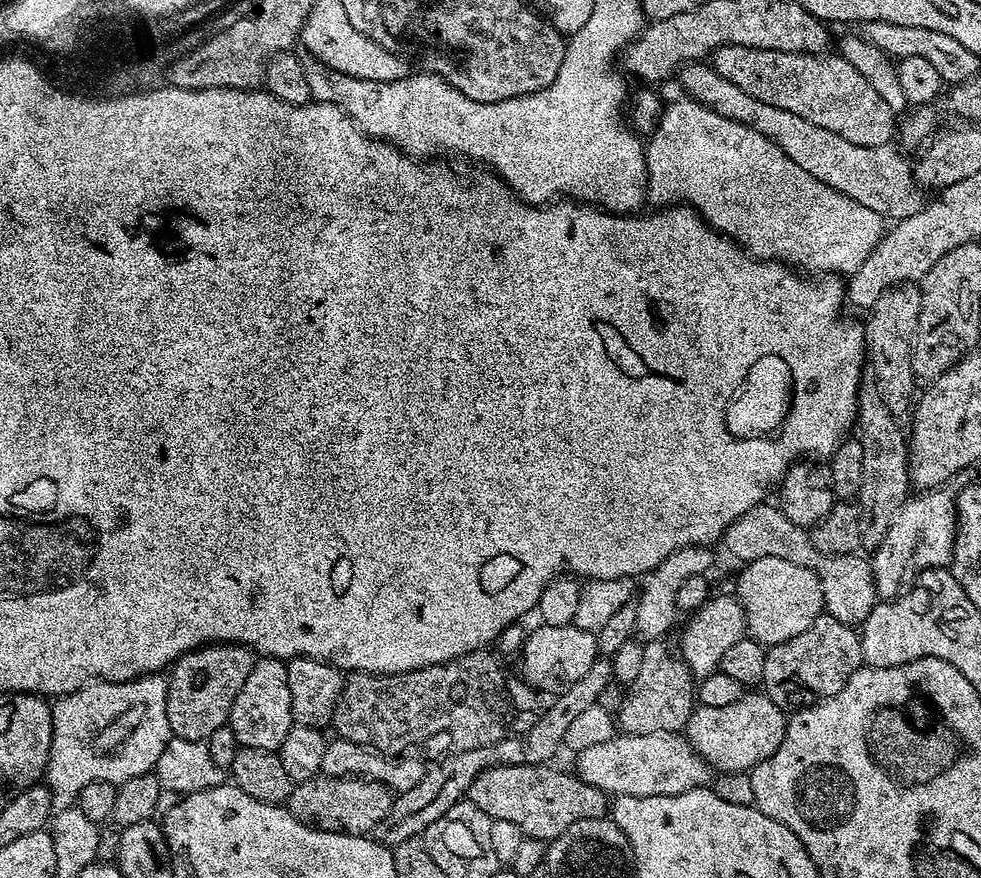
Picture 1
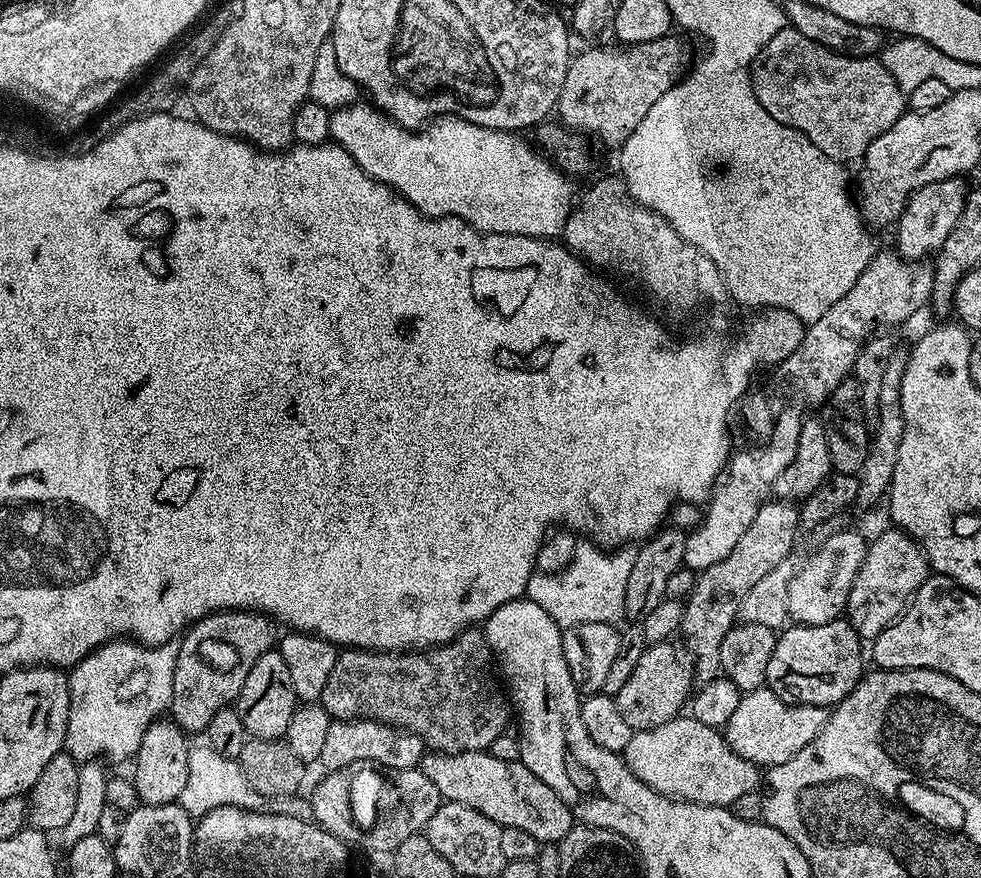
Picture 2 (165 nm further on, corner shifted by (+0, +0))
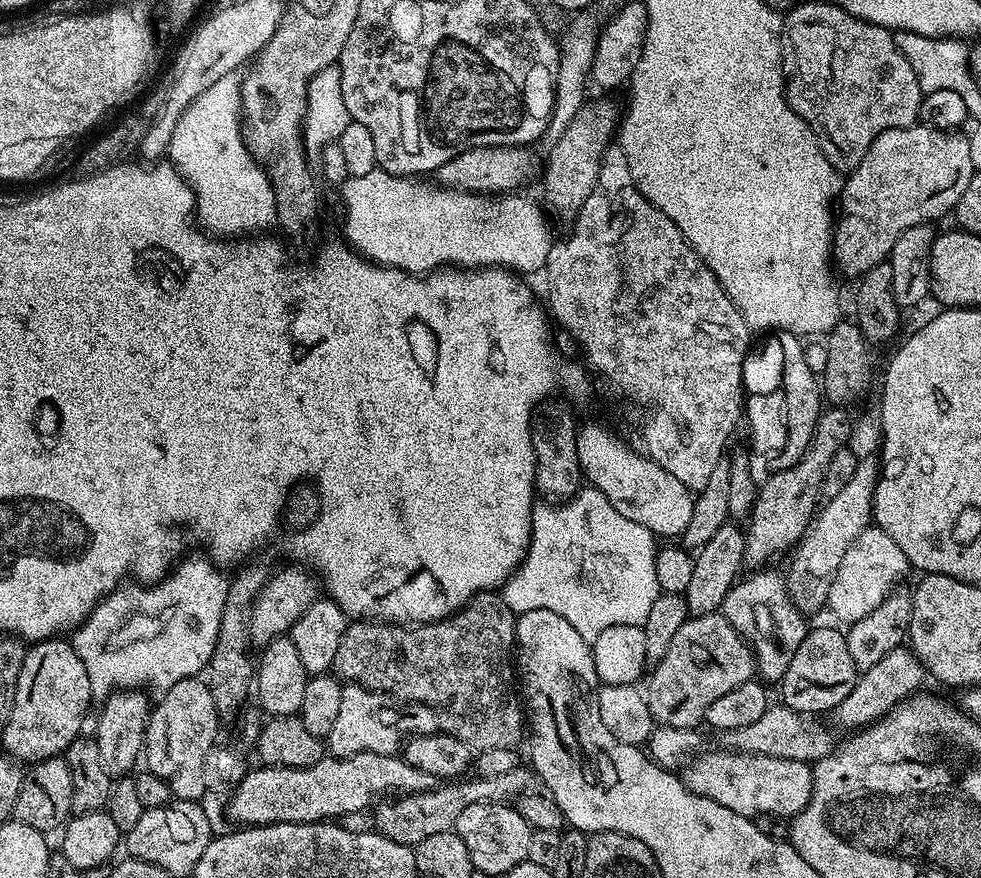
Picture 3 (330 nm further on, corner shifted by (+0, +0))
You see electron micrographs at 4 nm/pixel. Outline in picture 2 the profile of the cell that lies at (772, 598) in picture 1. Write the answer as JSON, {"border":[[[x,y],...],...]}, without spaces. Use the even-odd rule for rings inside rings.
{"border":[[[841,530],[823,537],[820,549],[797,568],[788,591],[788,614],[796,624],[822,626],[845,615],[854,578],[868,553],[869,541],[856,532]]]}

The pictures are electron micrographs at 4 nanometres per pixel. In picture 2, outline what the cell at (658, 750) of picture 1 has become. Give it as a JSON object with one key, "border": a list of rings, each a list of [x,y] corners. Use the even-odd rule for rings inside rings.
{"border":[[[681,714],[676,719],[666,722],[662,726],[657,728],[651,728],[645,732],[633,732],[630,742],[625,746],[623,750],[623,758],[628,763],[628,768],[632,773],[642,782],[646,782],[646,786],[650,786],[650,790],[654,790],[658,794],[663,796],[669,796],[672,800],[685,800],[687,804],[705,804],[706,806],[714,806],[715,808],[728,808],[730,804],[734,802],[736,798],[741,797],[742,794],[750,794],[751,792],[757,791],[758,785],[761,783],[762,772],[757,765],[750,763],[746,758],[742,758],[738,754],[734,754],[734,750],[728,744],[727,740],[724,739],[723,735],[717,729],[711,728],[710,726],[702,726],[702,722],[693,720],[691,715]]]}

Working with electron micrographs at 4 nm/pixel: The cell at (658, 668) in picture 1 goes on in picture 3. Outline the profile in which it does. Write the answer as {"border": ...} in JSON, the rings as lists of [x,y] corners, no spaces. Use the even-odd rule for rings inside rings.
{"border":[[[840,406],[825,407],[820,413],[814,438],[806,454],[802,454],[794,466],[773,471],[773,476],[765,484],[759,485],[756,502],[747,521],[748,528],[744,532],[744,564],[750,566],[749,569],[763,569],[767,565],[764,563],[775,552],[795,549],[804,537],[821,503],[820,487],[826,466],[830,466],[830,458],[834,458],[834,454],[838,454],[838,450],[845,447],[852,436],[852,420],[844,412],[847,411]]]}

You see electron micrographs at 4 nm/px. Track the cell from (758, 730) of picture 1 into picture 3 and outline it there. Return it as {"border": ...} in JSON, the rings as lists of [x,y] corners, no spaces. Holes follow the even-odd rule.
{"border":[[[904,646],[890,650],[890,654],[882,658],[882,662],[876,662],[874,666],[857,675],[856,684],[850,694],[846,694],[846,698],[842,698],[842,702],[838,702],[838,706],[832,709],[831,719],[836,719],[844,728],[852,728],[848,730],[859,730],[875,723],[901,700],[917,695],[923,689],[920,687],[924,680],[926,681],[926,673],[922,662],[911,650]]]}

